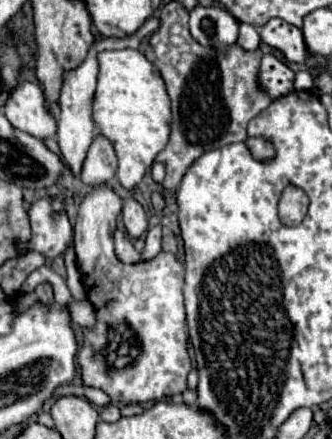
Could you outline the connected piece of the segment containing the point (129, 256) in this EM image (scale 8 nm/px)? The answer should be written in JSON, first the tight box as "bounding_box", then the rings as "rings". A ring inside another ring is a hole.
{"bounding_box":[115,230,141,264],"rings":[[[123,230],[115,232],[115,254],[125,264],[133,264],[133,262],[141,260],[139,252],[133,248],[133,242],[127,238],[127,234]]]}

